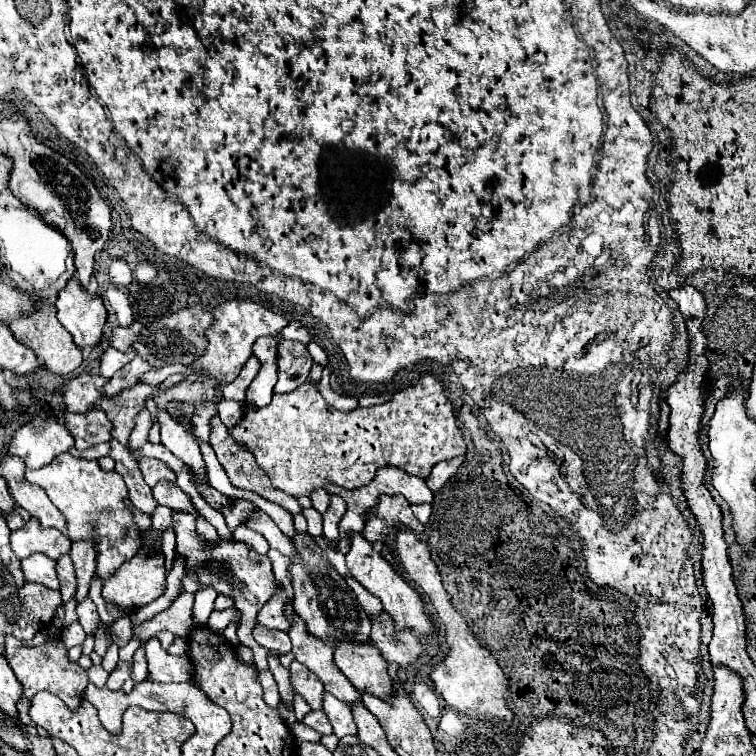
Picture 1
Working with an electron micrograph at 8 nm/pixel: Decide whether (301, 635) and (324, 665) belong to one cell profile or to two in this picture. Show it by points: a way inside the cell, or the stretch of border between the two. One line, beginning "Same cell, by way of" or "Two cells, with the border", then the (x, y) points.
Same cell, by way of (312, 652)

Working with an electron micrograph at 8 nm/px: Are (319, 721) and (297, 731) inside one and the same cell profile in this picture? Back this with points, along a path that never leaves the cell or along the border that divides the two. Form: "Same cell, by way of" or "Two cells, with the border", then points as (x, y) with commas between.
Two cells, with the border (302, 721), (307, 727), (313, 728), (316, 732), (319, 732), (323, 735)

